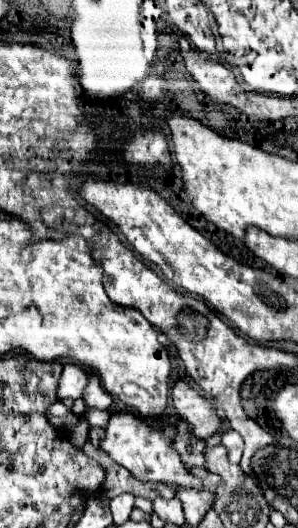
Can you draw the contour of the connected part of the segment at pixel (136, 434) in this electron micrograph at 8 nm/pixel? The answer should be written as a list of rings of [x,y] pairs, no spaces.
[[[113,411],[111,419],[107,423],[107,435],[101,441],[101,449],[109,453],[113,461],[129,469],[129,473],[139,479],[139,481],[157,481],[165,485],[177,485],[177,487],[191,487],[191,489],[201,489],[203,483],[197,479],[181,461],[177,451],[173,449],[173,439],[175,439],[175,429],[163,431],[157,425],[145,423],[141,417],[133,413],[119,413]]]

